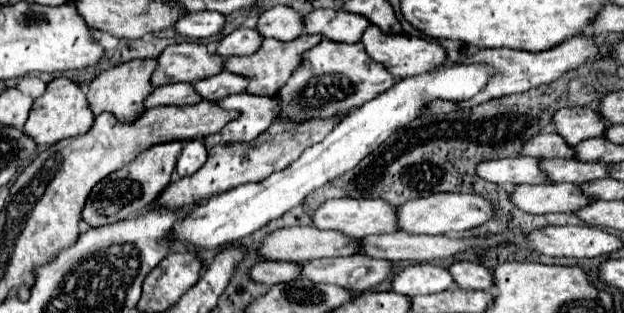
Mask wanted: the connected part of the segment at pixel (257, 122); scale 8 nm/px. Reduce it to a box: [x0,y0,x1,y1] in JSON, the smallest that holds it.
[202,93,278,149]

